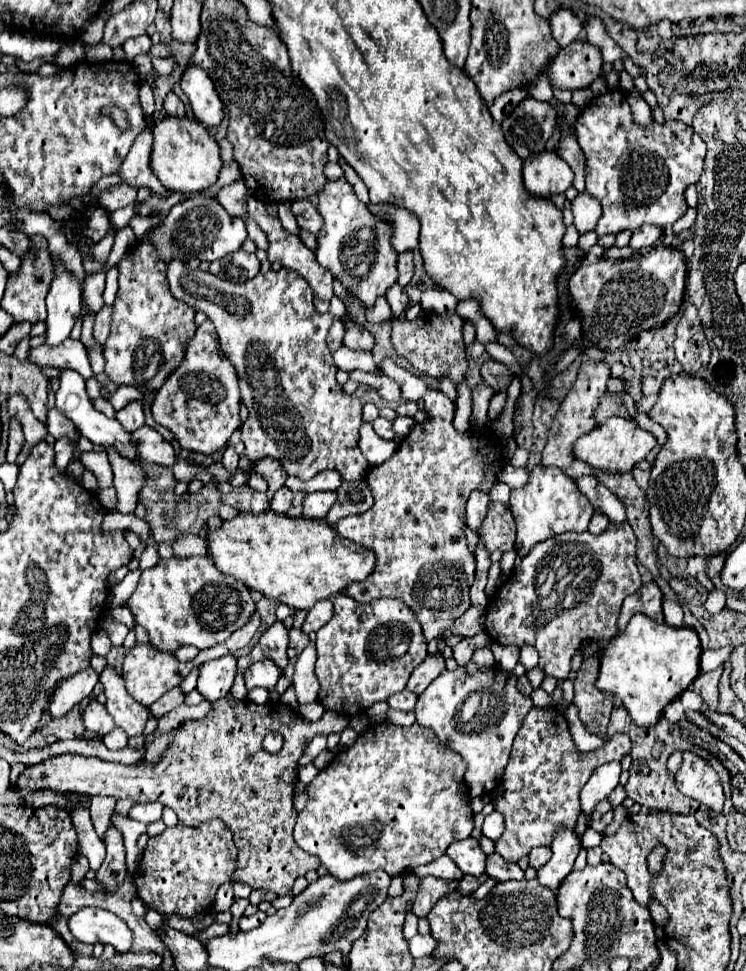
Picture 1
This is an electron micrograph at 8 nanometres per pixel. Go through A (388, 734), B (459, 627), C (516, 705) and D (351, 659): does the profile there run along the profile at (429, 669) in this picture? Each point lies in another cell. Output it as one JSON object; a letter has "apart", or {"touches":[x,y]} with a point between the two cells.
{"A":"apart","B":"apart","C":{"touches":[431,681]},"D":{"touches":[413,670]}}

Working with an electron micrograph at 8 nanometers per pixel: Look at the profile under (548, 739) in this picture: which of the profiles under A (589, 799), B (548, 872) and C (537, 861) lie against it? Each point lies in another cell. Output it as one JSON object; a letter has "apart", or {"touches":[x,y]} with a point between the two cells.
{"A":{"touches":[589,779]},"B":{"touches":[557,831]},"C":{"touches":[538,846]}}

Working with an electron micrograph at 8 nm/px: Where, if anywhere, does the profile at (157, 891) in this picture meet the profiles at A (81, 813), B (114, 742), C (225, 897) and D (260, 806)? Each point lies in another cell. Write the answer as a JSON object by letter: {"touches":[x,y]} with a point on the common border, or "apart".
{"A":"apart","B":"apart","C":{"touches":[217,891]},"D":{"touches":[227,828]}}

